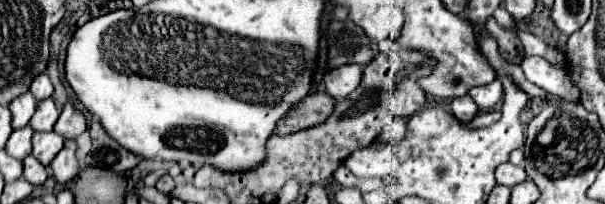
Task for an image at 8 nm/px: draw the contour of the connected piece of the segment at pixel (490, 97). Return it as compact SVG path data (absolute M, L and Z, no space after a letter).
M495 79L489 85L479 85L479 87L469 89L469 95L479 105L481 111L491 111L493 105L497 105L499 99L503 97L503 83Z

